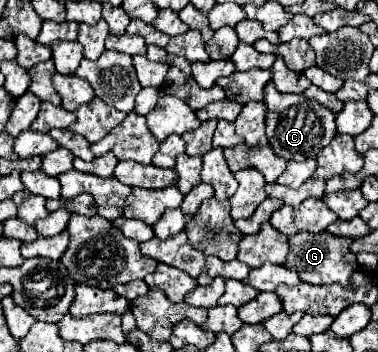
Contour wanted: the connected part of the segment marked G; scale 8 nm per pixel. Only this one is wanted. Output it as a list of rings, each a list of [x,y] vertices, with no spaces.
[[[328,231],[320,233],[296,233],[288,239],[290,243],[290,253],[286,257],[286,263],[290,269],[296,269],[300,273],[304,283],[312,285],[330,285],[330,283],[340,283],[348,287],[348,279],[354,271],[358,271],[356,255],[350,251],[352,239],[348,237],[336,237]]]

